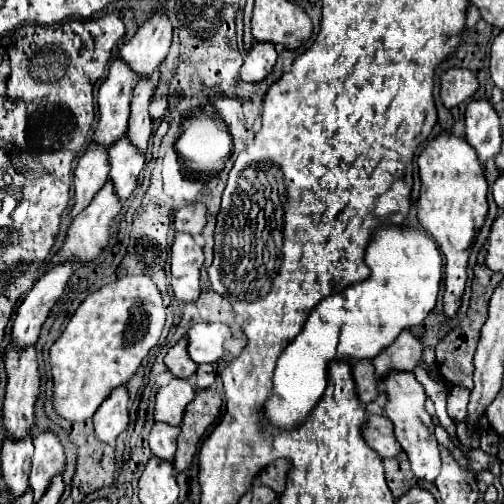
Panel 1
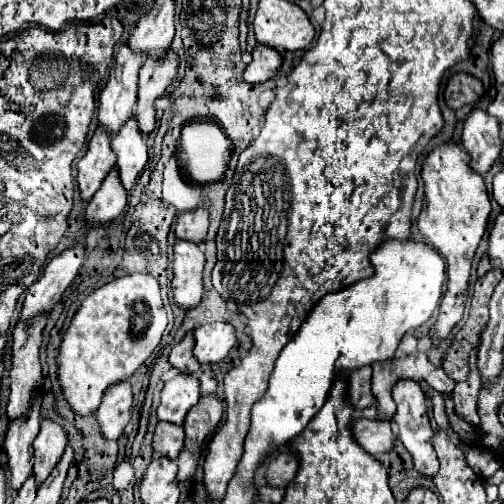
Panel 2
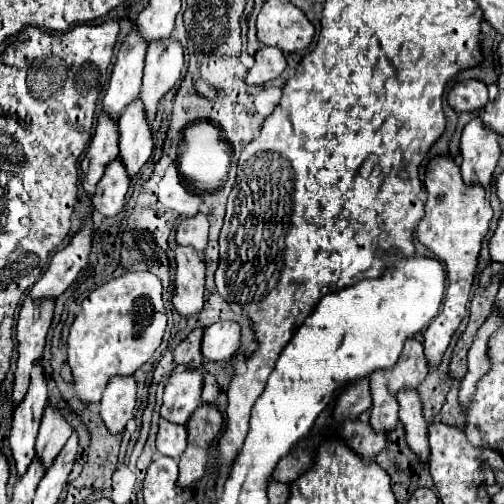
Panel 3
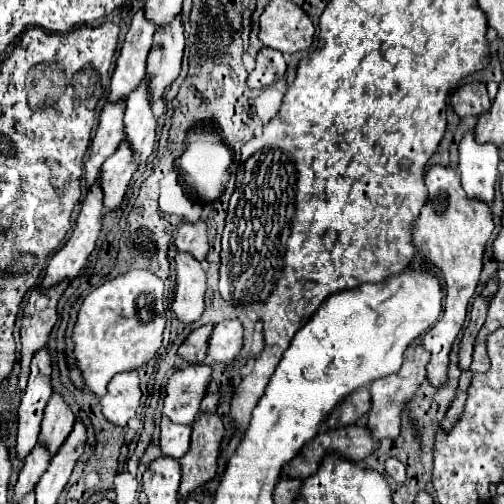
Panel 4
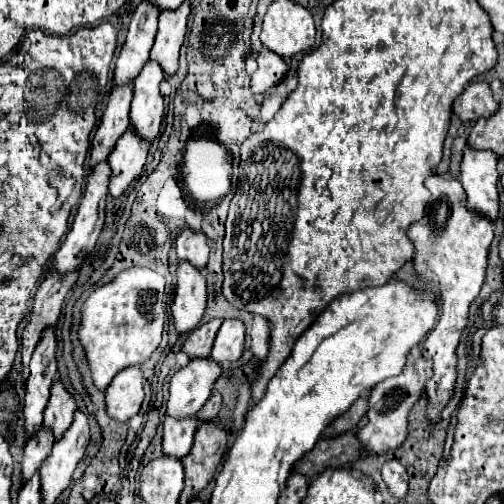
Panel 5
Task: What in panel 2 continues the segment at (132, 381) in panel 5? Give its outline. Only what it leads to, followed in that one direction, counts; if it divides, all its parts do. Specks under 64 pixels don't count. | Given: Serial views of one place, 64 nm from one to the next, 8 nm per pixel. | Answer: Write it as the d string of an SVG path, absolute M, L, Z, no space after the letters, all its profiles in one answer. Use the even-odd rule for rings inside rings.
M130 382L114 384L106 394L96 410L96 418L100 424L100 432L106 440L118 440L124 432L124 426L130 420L130 406L132 406L132 386Z

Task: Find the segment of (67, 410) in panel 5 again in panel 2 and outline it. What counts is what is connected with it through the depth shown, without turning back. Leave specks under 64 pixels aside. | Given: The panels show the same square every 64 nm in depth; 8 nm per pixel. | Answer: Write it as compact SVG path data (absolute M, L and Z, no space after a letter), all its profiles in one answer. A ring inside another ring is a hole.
M42 420L40 434L34 440L34 472L32 472L32 476L36 480L36 486L40 486L50 476L50 472L62 458L66 444L68 444L68 440L66 440L64 428L52 420Z

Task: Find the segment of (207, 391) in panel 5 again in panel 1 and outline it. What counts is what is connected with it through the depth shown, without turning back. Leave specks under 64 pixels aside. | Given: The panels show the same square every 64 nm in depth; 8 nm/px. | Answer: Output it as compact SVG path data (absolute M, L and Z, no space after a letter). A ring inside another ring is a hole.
M174 378L170 384L162 386L156 392L156 406L154 406L154 420L166 422L170 426L180 426L184 408L194 396L194 386L188 380Z

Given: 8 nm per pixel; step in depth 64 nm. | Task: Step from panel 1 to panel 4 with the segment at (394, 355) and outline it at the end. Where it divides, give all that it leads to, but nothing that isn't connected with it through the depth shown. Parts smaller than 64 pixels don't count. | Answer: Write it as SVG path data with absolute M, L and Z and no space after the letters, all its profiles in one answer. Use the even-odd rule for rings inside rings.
M410 344L408 350L404 352L404 364L398 372L378 378L370 384L370 394L372 394L372 408L368 412L368 428L376 440L384 438L396 438L400 434L400 414L406 408L406 404L412 400L416 394L418 386L426 378L426 364L428 364L428 354L420 344Z

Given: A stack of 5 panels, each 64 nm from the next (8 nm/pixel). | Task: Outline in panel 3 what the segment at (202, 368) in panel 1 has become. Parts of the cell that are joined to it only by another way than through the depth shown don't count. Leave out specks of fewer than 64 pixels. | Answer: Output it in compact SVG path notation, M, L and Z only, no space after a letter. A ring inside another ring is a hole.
M204 372L204 388L202 388L202 402L212 404L218 396L218 382L210 372Z

